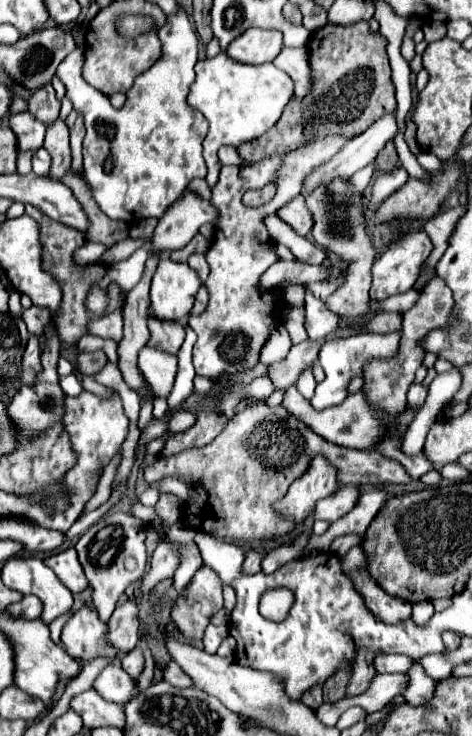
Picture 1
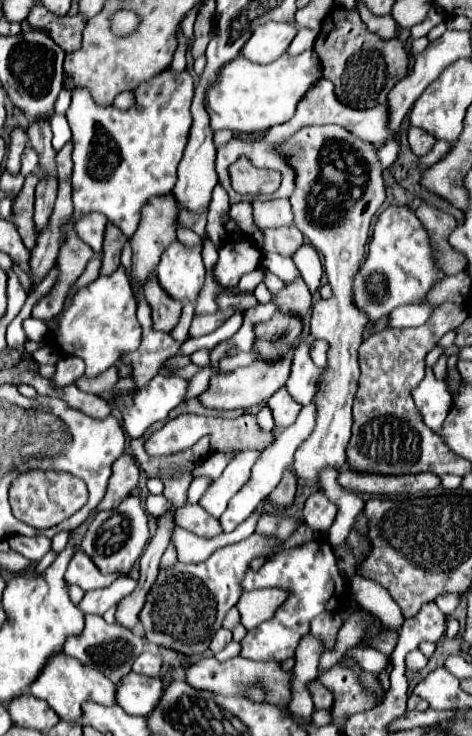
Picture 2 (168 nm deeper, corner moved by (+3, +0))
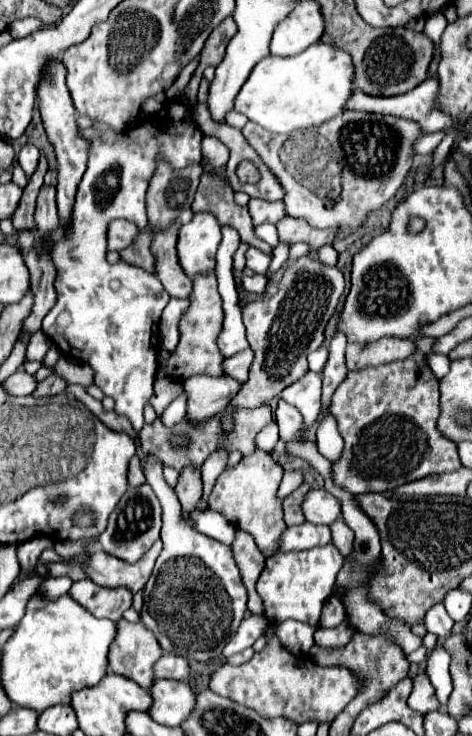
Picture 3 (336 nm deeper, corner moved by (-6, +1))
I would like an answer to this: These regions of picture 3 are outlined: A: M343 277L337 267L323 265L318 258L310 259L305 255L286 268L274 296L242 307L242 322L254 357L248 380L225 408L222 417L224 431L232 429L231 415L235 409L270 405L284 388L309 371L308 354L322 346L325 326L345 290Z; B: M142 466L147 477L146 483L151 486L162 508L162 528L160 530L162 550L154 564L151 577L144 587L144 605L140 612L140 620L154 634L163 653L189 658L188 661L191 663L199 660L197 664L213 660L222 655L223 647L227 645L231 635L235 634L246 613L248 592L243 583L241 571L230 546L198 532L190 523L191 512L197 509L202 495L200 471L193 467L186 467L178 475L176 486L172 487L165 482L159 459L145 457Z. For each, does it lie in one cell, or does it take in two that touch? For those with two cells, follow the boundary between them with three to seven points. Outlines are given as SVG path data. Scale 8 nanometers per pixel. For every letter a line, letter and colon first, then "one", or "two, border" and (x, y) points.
A: one
B: two, border (174, 487), (173, 490), (179, 504), (180, 515), (189, 521)

